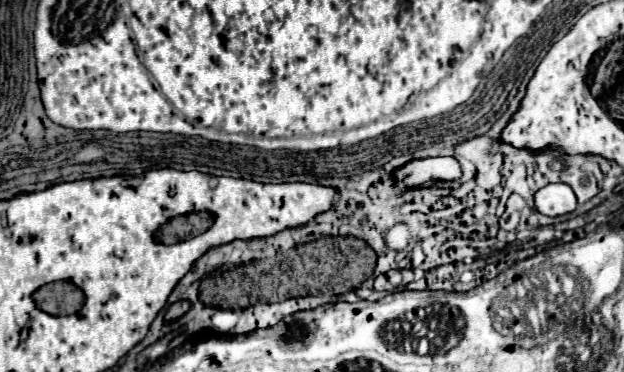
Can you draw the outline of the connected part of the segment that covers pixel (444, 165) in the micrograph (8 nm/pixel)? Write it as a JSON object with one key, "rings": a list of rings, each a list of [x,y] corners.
{"rings":[[[428,157],[428,159],[412,159],[402,167],[392,171],[396,185],[404,185],[410,189],[434,187],[436,181],[456,181],[460,179],[462,169],[454,157]]]}

